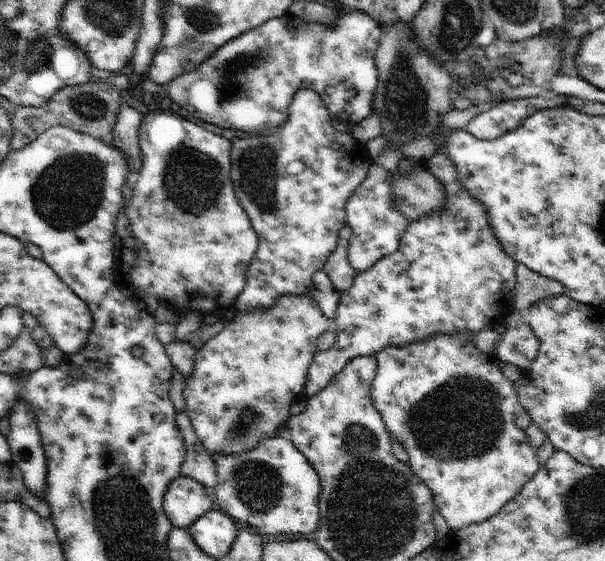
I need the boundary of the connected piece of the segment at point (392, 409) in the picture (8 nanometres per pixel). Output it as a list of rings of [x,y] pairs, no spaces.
[[[459,332],[459,334],[437,334],[431,336],[423,342],[413,342],[409,346],[397,348],[397,346],[389,346],[381,352],[377,352],[374,356],[378,362],[378,368],[375,378],[372,382],[371,398],[373,398],[373,406],[375,410],[381,414],[381,418],[390,434],[398,440],[409,455],[409,466],[411,470],[429,487],[433,497],[434,505],[439,508],[441,516],[445,519],[447,526],[451,530],[463,530],[471,526],[471,524],[482,523],[484,520],[497,516],[497,513],[511,500],[521,492],[521,489],[539,470],[539,462],[537,462],[537,452],[529,446],[527,442],[527,433],[521,428],[515,426],[517,420],[516,413],[519,408],[518,392],[515,392],[515,385],[511,380],[505,378],[501,370],[501,362],[495,354],[483,354],[475,348],[473,340],[477,338],[475,332]]]

